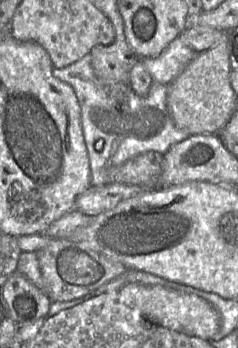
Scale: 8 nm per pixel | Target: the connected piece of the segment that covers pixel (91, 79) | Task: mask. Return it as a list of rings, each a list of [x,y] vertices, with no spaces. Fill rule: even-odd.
[[[90,52],[71,65],[63,68],[54,68],[53,75],[57,79],[69,84],[77,96],[81,110],[83,137],[89,161],[91,161],[91,158],[93,161],[96,160],[97,154],[94,154],[92,145],[96,145],[97,141],[102,141],[102,147],[105,144],[110,146],[110,152],[113,154],[110,158],[111,166],[116,166],[148,151],[155,151],[163,155],[172,145],[190,136],[174,124],[169,114],[167,107],[168,85],[153,80],[148,94],[146,96],[139,96],[134,92],[129,82],[104,82],[94,73]]]

